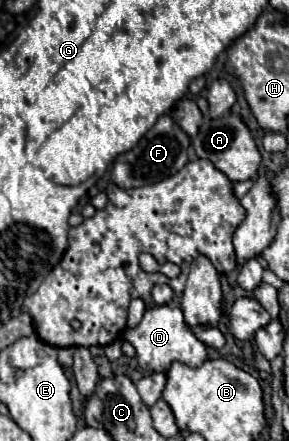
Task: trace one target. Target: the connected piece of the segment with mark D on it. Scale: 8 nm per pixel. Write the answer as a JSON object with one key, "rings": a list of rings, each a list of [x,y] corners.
{"rings":[[[153,305],[145,311],[139,325],[125,329],[123,339],[137,349],[137,361],[147,371],[167,371],[173,361],[181,361],[189,367],[199,367],[207,359],[207,345],[199,341],[183,319],[183,311],[171,305]]]}

